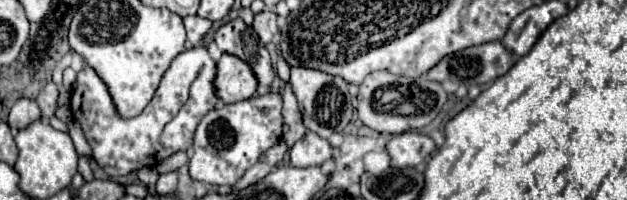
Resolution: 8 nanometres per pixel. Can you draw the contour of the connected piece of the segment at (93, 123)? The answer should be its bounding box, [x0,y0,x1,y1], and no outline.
[70,46,218,176]

